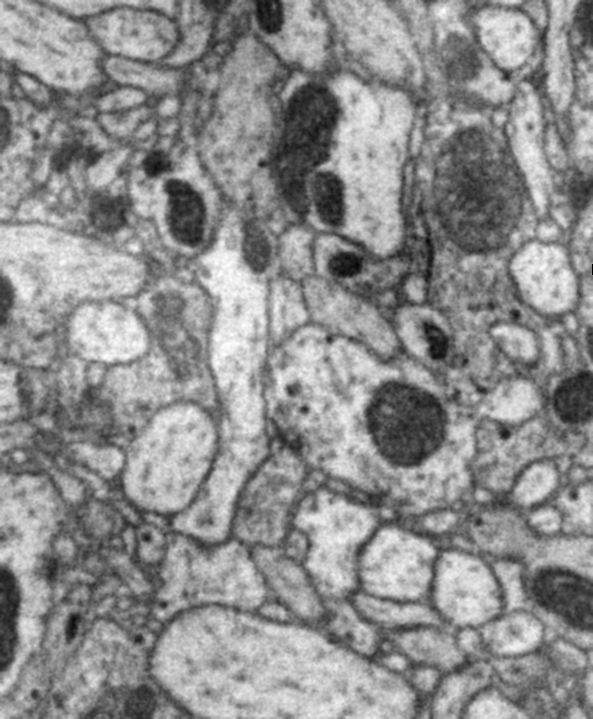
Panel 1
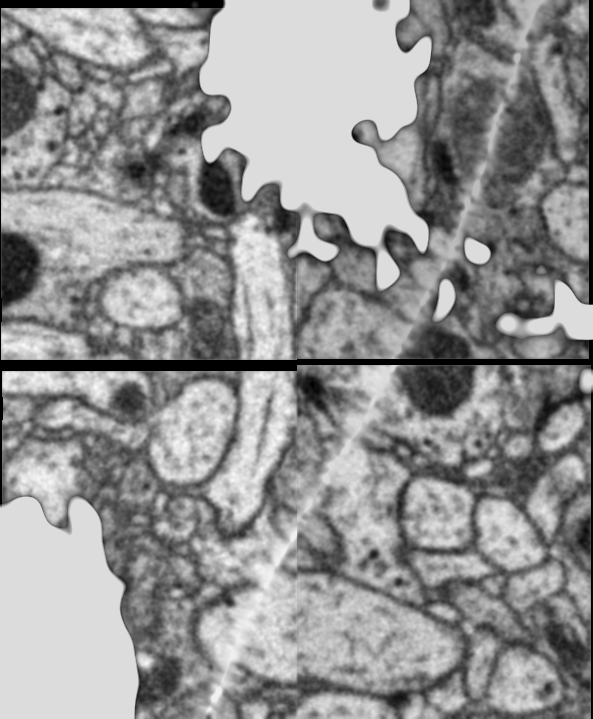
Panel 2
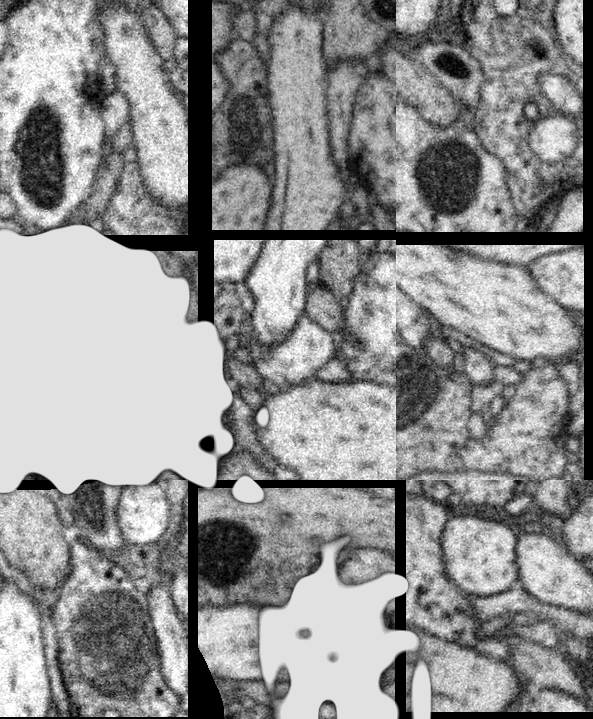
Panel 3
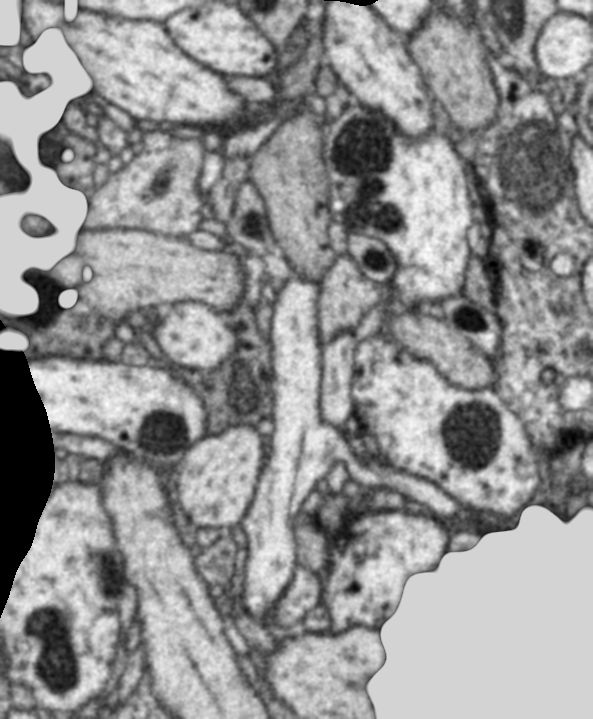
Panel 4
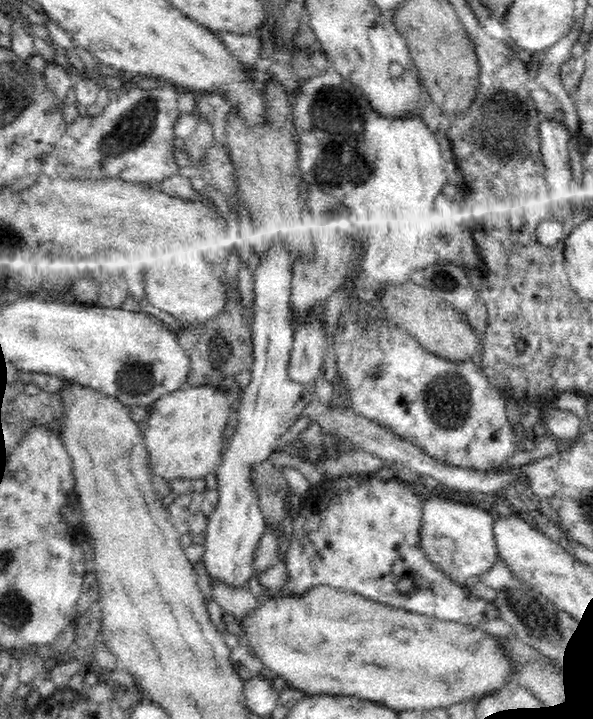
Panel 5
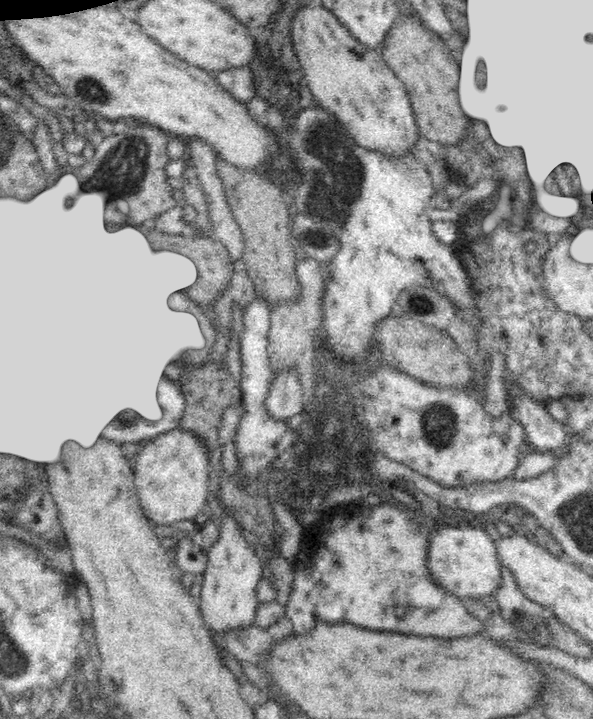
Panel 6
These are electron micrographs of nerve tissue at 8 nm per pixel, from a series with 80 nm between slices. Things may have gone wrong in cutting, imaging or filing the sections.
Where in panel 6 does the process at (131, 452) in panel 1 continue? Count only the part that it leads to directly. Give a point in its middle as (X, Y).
(172, 474)

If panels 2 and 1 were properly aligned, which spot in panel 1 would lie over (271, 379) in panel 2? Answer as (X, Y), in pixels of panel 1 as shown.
(246, 410)

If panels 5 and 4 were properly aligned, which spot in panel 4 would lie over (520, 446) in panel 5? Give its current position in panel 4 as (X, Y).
(552, 480)

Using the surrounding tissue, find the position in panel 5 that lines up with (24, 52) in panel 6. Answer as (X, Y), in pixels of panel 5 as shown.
(47, 6)

